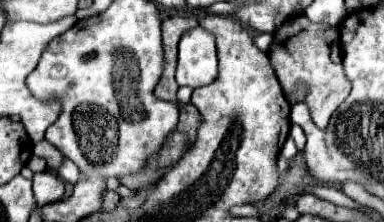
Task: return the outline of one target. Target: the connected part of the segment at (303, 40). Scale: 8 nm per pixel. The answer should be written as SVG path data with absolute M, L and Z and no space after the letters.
M305 16L301 18L289 18L279 30L275 30L275 38L269 50L269 58L273 62L273 68L277 70L277 78L289 94L297 82L305 82L309 86L309 94L305 96L305 102L309 104L311 118L319 128L325 128L337 106L349 96L349 80L345 78L343 66L331 62L329 54L325 54L325 40L321 38L325 26L311 24Z

